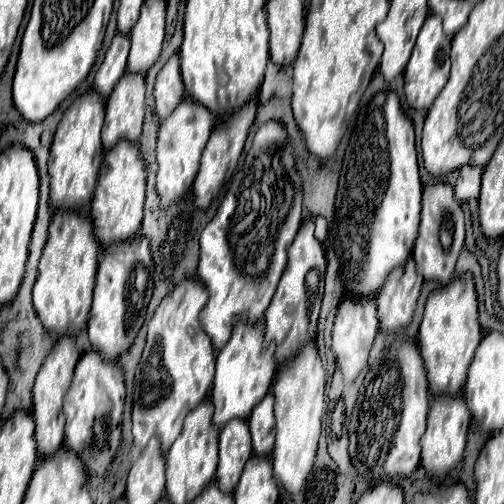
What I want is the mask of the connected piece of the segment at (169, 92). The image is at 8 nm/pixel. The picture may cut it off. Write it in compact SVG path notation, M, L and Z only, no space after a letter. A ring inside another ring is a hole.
M173 54L165 62L161 72L157 74L153 96L155 96L155 112L157 112L159 120L169 116L173 112L173 108L177 108L177 104L181 102L183 82L181 82L181 74L179 74L179 56L177 54Z

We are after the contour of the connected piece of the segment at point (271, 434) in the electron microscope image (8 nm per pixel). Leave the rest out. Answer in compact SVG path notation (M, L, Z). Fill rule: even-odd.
M269 392L261 404L257 404L249 416L249 428L253 438L253 452L257 456L269 456L275 442L275 418L273 418L275 398Z

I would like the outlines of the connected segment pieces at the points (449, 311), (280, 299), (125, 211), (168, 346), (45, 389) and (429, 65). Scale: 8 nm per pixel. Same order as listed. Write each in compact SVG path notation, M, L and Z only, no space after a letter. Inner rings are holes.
M471 274L453 278L447 286L441 286L427 296L423 320L417 334L417 346L425 362L429 390L433 394L455 396L461 392L467 378L467 368L481 338L483 334L477 318L477 294Z
M303 222L293 244L289 246L289 262L287 268L279 280L279 286L273 294L273 300L265 312L265 342L275 342L277 346L277 358L283 362L285 358L289 358L299 346L301 340L305 340L305 328L309 328L309 304L307 304L307 294L305 294L305 276L309 270L319 270L319 274L325 272L327 260L325 260L325 252L323 246L315 240L313 236L313 222Z
M119 140L119 144L105 152L99 182L91 200L95 236L103 246L109 246L117 240L129 240L139 232L145 202L145 174L145 160L141 158L141 150L135 142Z
M187 278L161 300L147 326L147 344L135 372L133 390L133 446L137 452L141 452L155 434L161 438L163 452L167 452L181 432L185 414L209 394L215 372L215 352L209 336L201 328L205 304L207 288L203 282Z
M63 336L57 340L57 344L51 348L49 356L45 358L33 386L33 420L35 420L35 440L37 440L37 450L41 456L51 456L57 452L63 444L63 424L65 418L61 414L63 408L63 398L71 386L73 370L79 360L79 350L75 346L75 336Z
M429 14L413 48L413 54L409 58L409 64L405 68L405 98L407 104L415 110L429 110L429 106L433 104L433 100L437 98L437 94L443 90L445 82L447 82L447 68L439 64L439 50L445 46L445 34L441 28L441 16L439 14Z

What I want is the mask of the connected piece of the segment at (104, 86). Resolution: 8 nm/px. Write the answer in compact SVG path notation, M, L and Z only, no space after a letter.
M117 32L113 36L113 42L103 58L103 64L99 66L97 74L95 74L95 90L101 92L103 98L109 96L109 92L113 90L113 84L117 84L117 80L123 76L125 68L127 68L127 54L129 54L129 36Z

